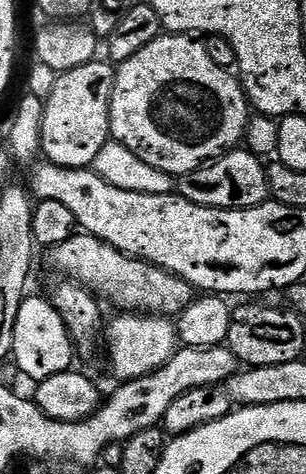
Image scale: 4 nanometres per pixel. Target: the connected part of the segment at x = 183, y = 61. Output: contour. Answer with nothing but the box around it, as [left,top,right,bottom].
[110,33,253,177]

